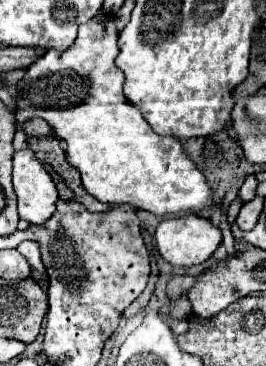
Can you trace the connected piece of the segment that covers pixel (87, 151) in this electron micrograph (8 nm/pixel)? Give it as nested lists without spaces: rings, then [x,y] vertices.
[[[92,18],[90,22],[80,24],[78,38],[70,48],[48,50],[28,68],[26,76],[18,82],[16,120],[22,122],[22,116],[44,118],[54,128],[56,136],[66,140],[68,162],[78,168],[84,188],[100,202],[108,202],[112,206],[130,204],[158,216],[186,210],[202,212],[204,208],[210,208],[214,204],[212,188],[208,186],[202,170],[188,158],[180,140],[174,136],[156,134],[142,118],[140,110],[124,98],[124,72],[114,62],[120,52],[116,40],[118,32],[112,18],[106,22]]]

